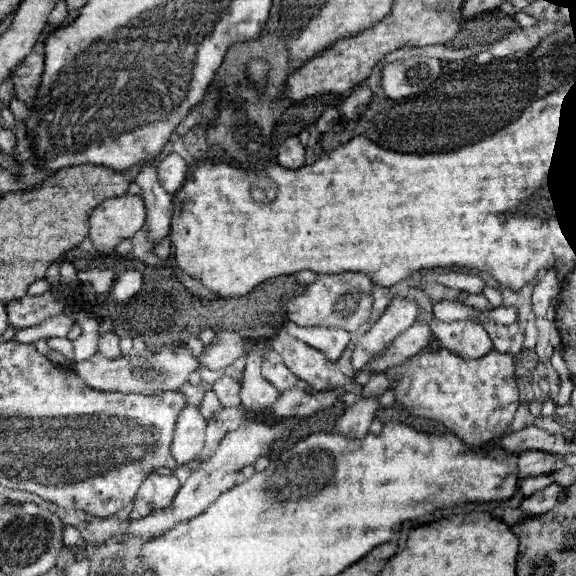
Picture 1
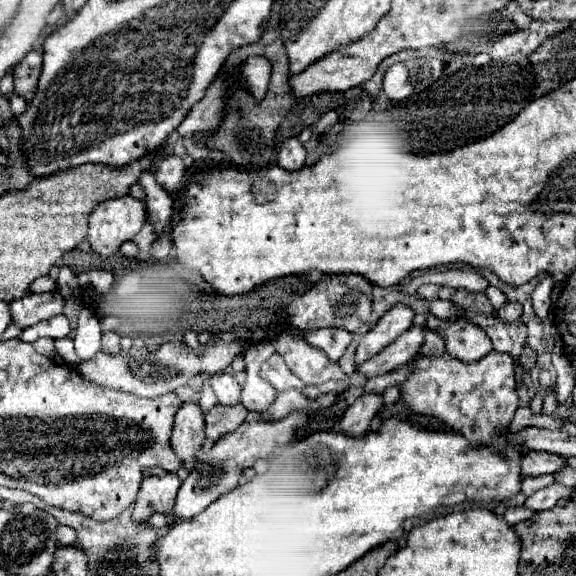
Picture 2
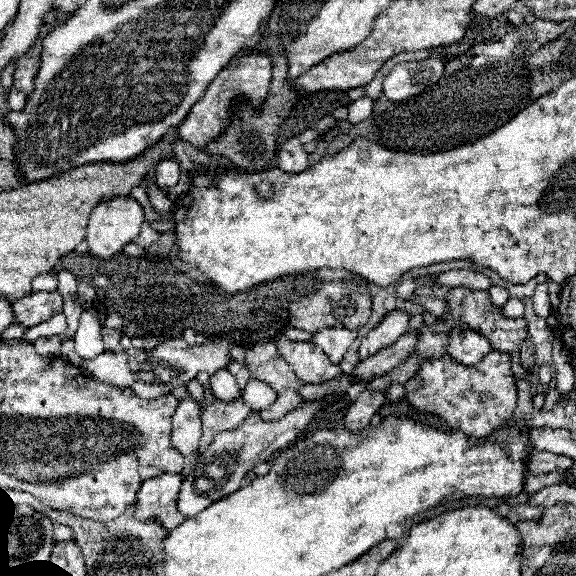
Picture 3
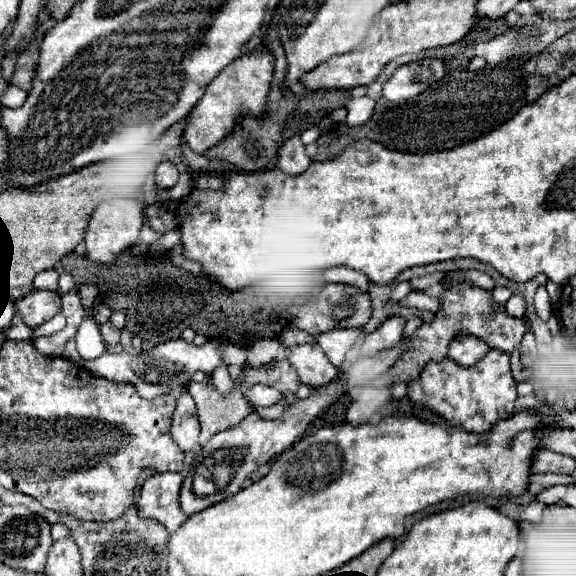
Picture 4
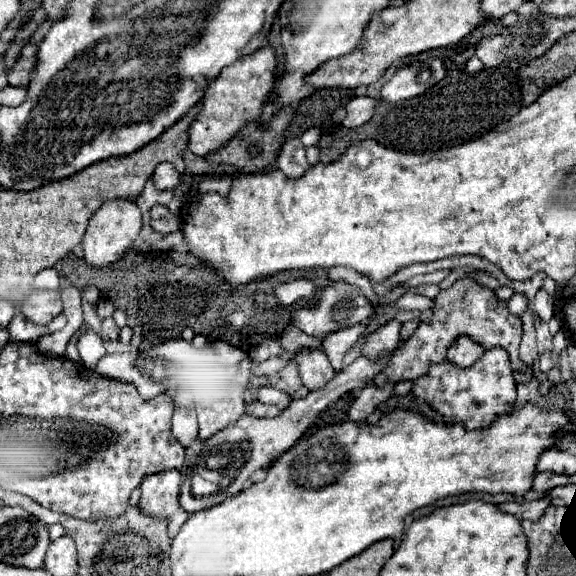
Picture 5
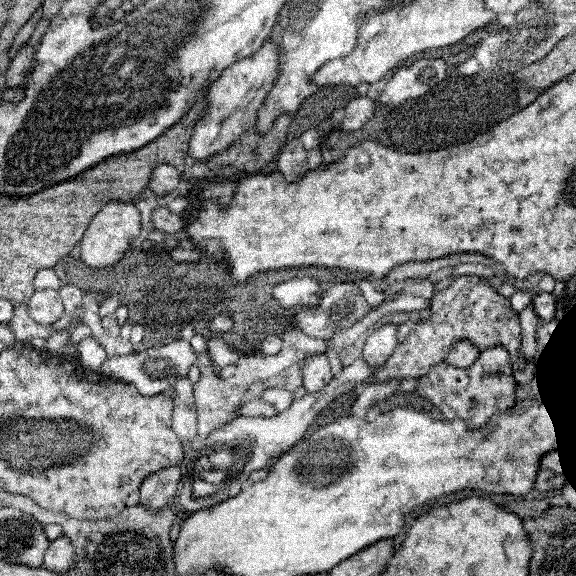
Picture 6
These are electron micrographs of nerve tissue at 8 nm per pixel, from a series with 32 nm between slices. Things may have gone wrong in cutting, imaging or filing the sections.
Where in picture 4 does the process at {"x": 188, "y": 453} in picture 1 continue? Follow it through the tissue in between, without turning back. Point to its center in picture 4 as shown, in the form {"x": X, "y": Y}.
{"x": 186, "y": 432}

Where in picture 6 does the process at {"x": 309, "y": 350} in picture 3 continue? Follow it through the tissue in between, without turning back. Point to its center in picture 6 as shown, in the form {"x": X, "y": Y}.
{"x": 317, "y": 374}

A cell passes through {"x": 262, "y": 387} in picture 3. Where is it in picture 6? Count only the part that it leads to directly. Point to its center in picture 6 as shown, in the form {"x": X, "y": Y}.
{"x": 280, "y": 399}

